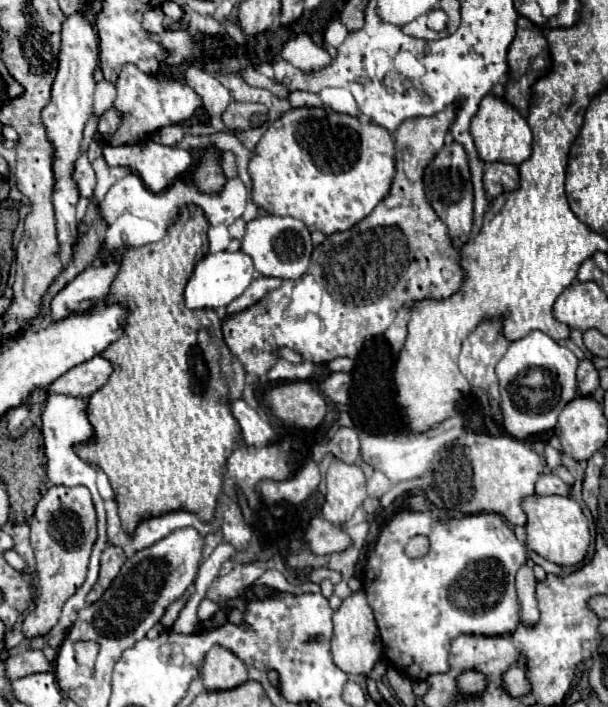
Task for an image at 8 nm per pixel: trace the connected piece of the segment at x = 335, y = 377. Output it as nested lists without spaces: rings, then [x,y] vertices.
[[[332,372],[322,386],[324,394],[336,402],[336,404],[346,404],[348,402],[348,390],[350,390],[350,374],[346,372]]]

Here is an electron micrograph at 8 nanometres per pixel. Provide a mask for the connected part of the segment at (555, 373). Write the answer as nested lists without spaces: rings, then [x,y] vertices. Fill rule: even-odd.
[[[536,330],[512,342],[496,366],[506,432],[518,440],[550,432],[556,426],[564,404],[576,398],[576,366],[578,358],[544,332]],[[534,370],[540,370],[542,376],[536,378]]]

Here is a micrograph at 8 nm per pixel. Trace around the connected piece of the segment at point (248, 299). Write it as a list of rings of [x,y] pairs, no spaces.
[[[258,276],[246,290],[242,296],[238,296],[232,304],[226,306],[226,316],[234,316],[250,306],[254,306],[256,302],[260,302],[270,290],[278,288],[282,284],[280,278],[266,278],[266,276]]]

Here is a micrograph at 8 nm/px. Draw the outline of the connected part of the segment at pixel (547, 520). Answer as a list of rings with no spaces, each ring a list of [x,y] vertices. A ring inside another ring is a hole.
[[[534,494],[522,500],[522,508],[528,516],[526,546],[530,550],[534,550],[536,554],[548,558],[558,566],[576,566],[586,558],[586,552],[590,546],[590,530],[588,530],[588,520],[578,502],[574,502],[570,496]]]

